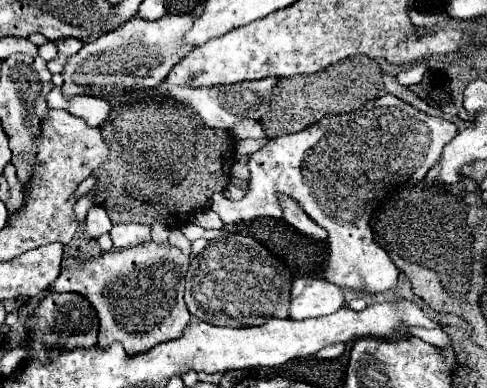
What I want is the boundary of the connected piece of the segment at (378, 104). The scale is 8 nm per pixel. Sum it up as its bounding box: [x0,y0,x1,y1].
[211,95,458,293]

